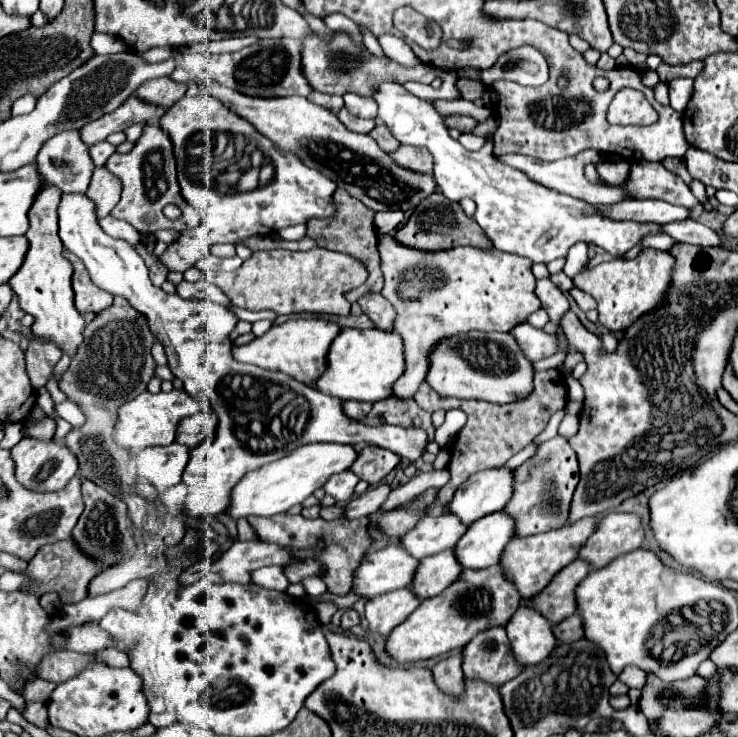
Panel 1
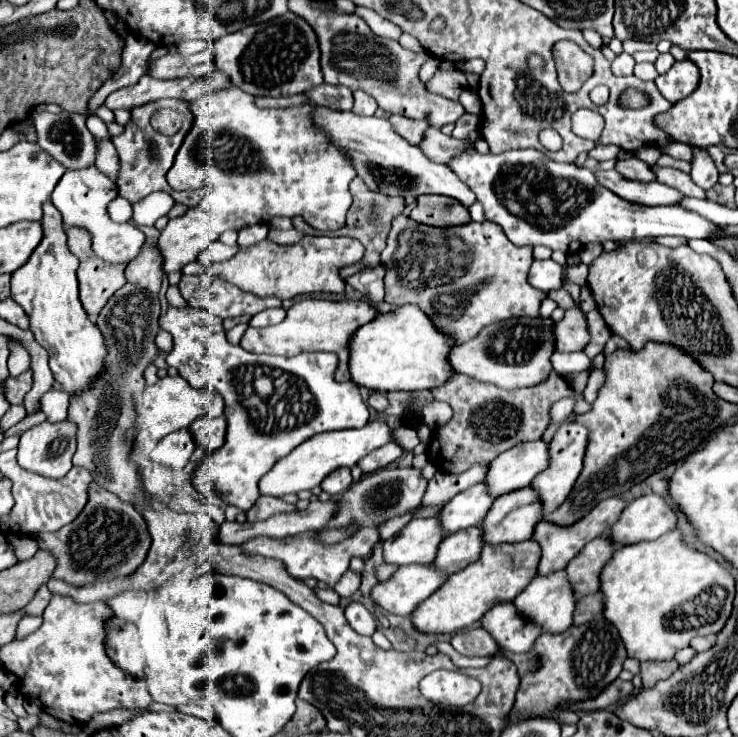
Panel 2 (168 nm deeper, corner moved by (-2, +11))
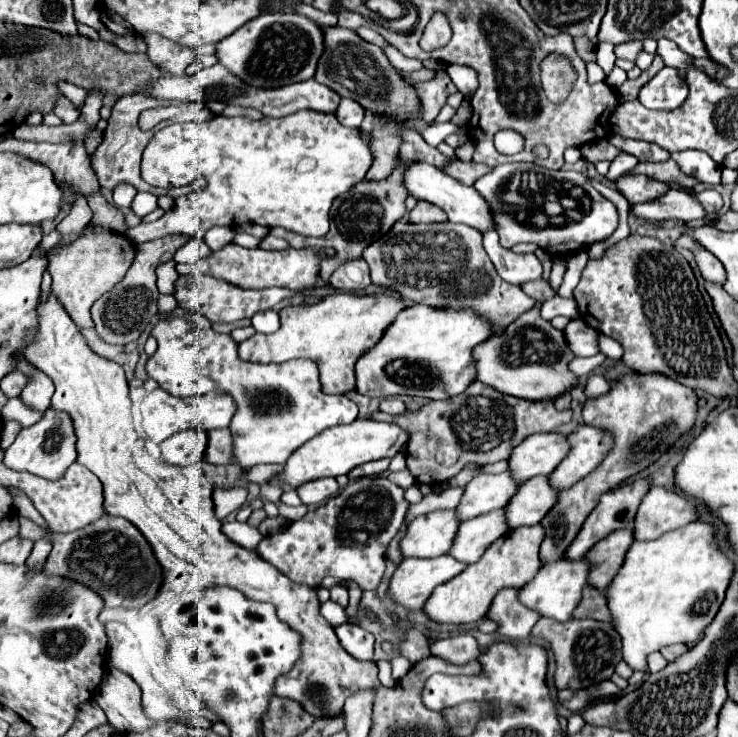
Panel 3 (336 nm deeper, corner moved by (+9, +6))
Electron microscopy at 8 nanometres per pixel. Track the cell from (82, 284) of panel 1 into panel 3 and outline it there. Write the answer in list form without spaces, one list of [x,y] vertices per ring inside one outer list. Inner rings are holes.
[[[89,229],[73,245],[53,251],[51,263],[47,267],[53,279],[53,293],[57,295],[59,303],[65,307],[67,315],[73,319],[73,323],[79,329],[93,327],[89,315],[91,305],[123,279],[133,259],[135,259],[135,245],[123,233],[113,233],[113,231],[95,233]]]

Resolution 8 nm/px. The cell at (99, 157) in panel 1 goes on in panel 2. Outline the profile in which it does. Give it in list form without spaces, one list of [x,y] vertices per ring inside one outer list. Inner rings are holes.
[[[92,116],[88,118],[88,130],[94,134],[94,138],[98,140],[110,140],[110,132],[108,132],[108,126],[98,118],[98,116]]]

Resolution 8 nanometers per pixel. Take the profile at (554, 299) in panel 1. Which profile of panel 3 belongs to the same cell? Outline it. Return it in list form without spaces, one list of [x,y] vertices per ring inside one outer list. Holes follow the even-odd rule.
[[[489,231],[483,235],[483,247],[487,255],[491,257],[497,273],[501,279],[513,285],[521,285],[525,281],[541,279],[541,261],[533,253],[517,255],[511,249],[503,247],[499,243],[499,235],[495,231]]]

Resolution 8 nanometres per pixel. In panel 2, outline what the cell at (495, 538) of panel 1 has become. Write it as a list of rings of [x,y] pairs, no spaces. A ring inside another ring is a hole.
[[[520,488],[494,500],[482,520],[482,538],[486,544],[514,544],[530,540],[532,528],[542,518],[540,500],[532,488]]]

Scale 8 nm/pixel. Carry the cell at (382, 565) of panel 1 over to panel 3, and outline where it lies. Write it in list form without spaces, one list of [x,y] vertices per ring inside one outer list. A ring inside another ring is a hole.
[[[437,509],[417,517],[401,541],[403,557],[437,557],[449,553],[459,525],[455,509]]]

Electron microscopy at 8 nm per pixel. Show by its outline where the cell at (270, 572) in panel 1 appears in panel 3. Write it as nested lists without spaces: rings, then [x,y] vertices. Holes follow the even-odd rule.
[[[385,477],[353,479],[353,481],[349,481],[349,485],[343,491],[339,491],[327,503],[309,511],[305,517],[291,521],[283,531],[263,537],[257,553],[295,583],[317,585],[327,575],[331,575],[331,577],[337,577],[343,581],[355,581],[363,591],[377,589],[381,583],[381,577],[385,573],[387,545],[397,535],[397,531],[403,523],[405,511],[409,507],[403,493],[405,491],[401,487],[397,487],[395,483],[391,483]]]

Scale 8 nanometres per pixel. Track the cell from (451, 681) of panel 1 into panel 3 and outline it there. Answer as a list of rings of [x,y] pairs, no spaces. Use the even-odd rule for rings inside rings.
[[[457,635],[457,637],[439,639],[435,645],[431,645],[431,653],[451,663],[463,665],[465,661],[477,659],[481,651],[479,651],[477,641],[471,635]]]

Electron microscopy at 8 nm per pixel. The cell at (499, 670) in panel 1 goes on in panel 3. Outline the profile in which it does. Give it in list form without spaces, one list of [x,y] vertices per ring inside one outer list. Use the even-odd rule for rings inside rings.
[[[501,589],[497,593],[487,617],[499,623],[499,633],[509,637],[511,641],[523,641],[529,637],[531,629],[535,627],[539,613],[533,609],[527,609],[519,597],[519,589]]]

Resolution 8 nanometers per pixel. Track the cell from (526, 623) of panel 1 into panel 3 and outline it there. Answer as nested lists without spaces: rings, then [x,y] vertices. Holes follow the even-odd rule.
[[[587,557],[573,559],[573,561],[561,559],[561,561],[555,561],[555,563],[547,563],[539,569],[535,579],[529,581],[519,591],[519,597],[529,609],[537,609],[539,615],[545,615],[545,617],[551,617],[551,619],[557,619],[557,621],[567,621],[567,619],[571,619],[575,607],[581,601],[581,591],[587,585],[589,571],[591,571],[591,563],[587,561]]]

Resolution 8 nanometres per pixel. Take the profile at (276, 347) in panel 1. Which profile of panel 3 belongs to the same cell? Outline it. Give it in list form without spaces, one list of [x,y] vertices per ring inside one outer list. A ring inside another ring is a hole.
[[[335,293],[325,297],[321,303],[313,307],[285,307],[281,311],[281,329],[271,335],[255,333],[251,339],[239,343],[241,359],[251,363],[283,363],[291,359],[311,359],[319,369],[319,381],[323,393],[347,393],[355,389],[355,363],[359,357],[369,351],[385,329],[395,321],[395,317],[405,309],[405,301],[401,297],[389,293],[375,293],[375,295],[351,295],[351,293]]]

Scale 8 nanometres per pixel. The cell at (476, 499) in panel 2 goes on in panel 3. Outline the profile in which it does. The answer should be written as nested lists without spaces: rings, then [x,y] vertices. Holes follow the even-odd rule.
[[[509,471],[503,473],[489,473],[489,475],[477,475],[467,487],[465,495],[457,507],[457,513],[461,521],[473,519],[477,515],[485,515],[489,511],[501,509],[509,503],[509,497],[513,497],[519,489],[519,483],[513,481]]]

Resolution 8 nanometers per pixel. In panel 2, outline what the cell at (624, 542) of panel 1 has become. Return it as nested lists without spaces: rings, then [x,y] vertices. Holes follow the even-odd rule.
[[[656,494],[640,496],[632,500],[612,526],[610,538],[616,546],[626,546],[642,540],[656,540],[670,532],[676,524],[672,508]]]

